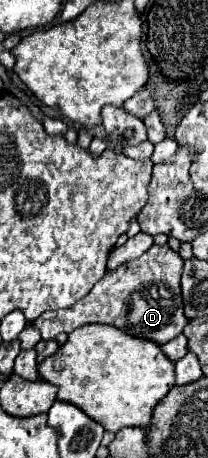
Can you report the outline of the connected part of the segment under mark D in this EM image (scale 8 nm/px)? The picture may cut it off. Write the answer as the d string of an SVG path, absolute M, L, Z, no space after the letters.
M151 246L141 258L125 262L115 272L107 272L83 300L73 304L73 308L45 312L33 326L41 330L43 340L51 340L61 332L69 334L85 324L109 324L135 338L145 338L163 346L177 338L189 322L183 314L179 288L181 270L183 258L177 252L169 246Z

